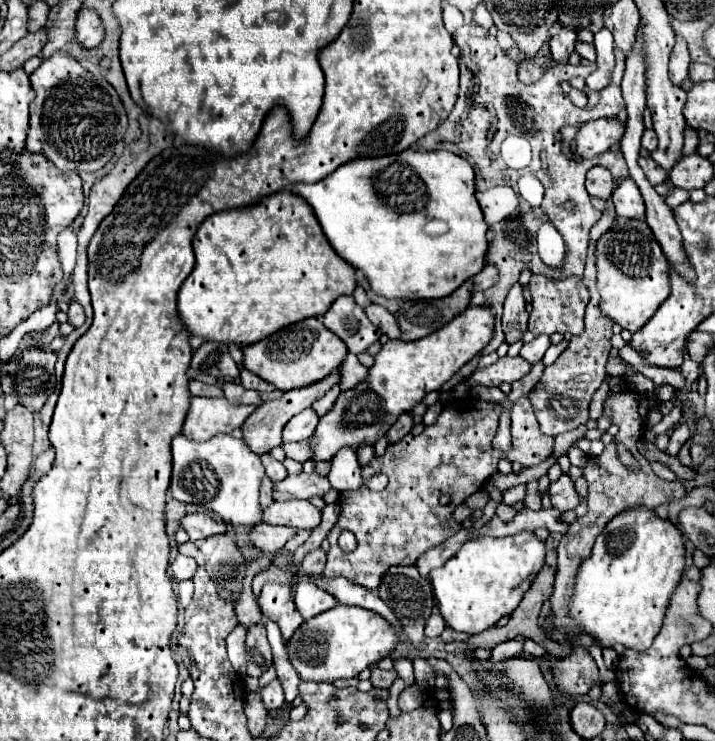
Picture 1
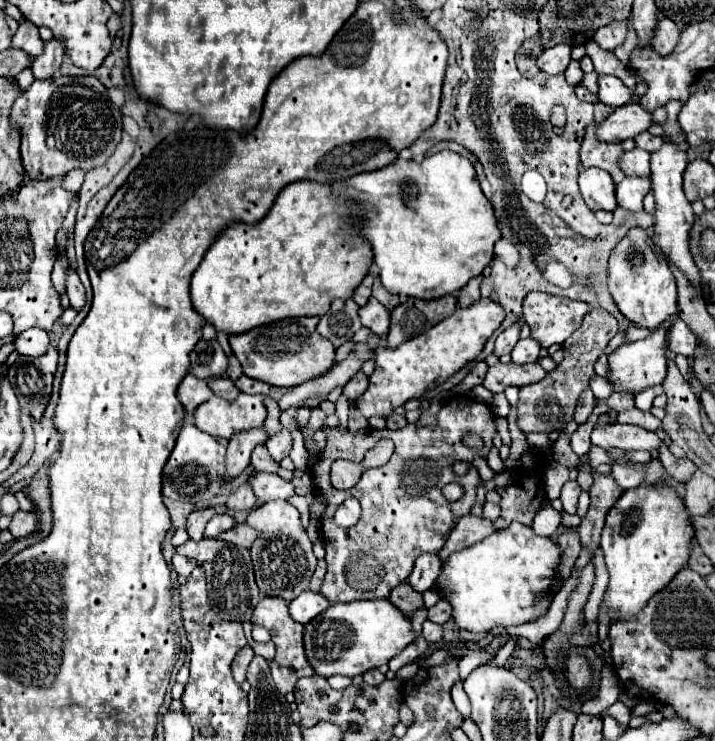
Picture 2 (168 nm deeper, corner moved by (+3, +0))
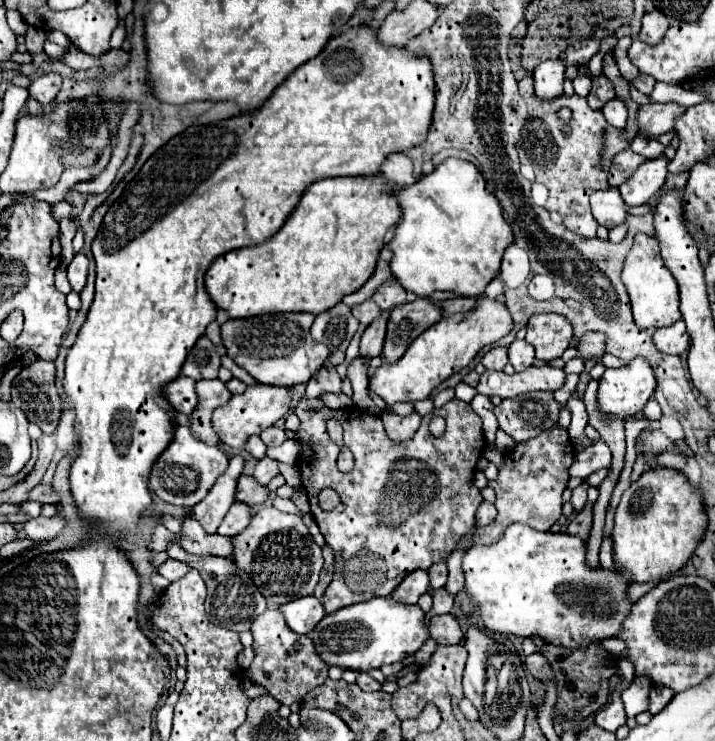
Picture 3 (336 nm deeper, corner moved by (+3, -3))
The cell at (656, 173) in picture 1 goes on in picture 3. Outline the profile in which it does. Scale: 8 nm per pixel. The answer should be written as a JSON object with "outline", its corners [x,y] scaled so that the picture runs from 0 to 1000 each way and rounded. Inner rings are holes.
{"outline":[[[873,202],[862,208],[853,224],[853,240],[850,240],[853,251],[867,251],[870,246],[876,246],[898,219],[903,219],[903,213],[895,208],[887,208],[884,202]]]}

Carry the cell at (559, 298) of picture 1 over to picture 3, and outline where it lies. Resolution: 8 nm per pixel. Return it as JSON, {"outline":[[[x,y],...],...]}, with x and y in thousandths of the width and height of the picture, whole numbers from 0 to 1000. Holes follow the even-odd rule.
{"outline":[[[747,424],[736,443],[736,462],[750,470],[750,483],[761,489],[783,483],[803,453],[800,437],[794,437],[794,429],[786,424]]]}

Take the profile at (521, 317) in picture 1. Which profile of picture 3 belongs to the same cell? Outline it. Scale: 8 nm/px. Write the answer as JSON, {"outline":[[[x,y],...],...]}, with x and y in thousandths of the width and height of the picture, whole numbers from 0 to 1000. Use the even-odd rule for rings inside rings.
{"outline":[[[691,467],[685,475],[677,478],[674,491],[683,499],[702,499],[710,491],[710,470],[708,467]]]}

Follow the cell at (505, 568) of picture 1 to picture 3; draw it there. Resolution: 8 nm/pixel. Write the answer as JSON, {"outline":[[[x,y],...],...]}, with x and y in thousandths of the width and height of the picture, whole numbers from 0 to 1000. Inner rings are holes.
{"outline":[[[716,707],[708,721],[685,737],[660,737],[646,753],[652,780],[652,802],[663,812],[671,839],[685,853],[719,856],[730,861],[755,858],[769,869],[808,874],[825,872],[834,864],[856,861],[867,853],[870,837],[878,831],[884,812],[873,807],[878,780],[870,772],[848,772],[842,767],[825,769],[817,756],[820,731],[794,721],[750,718],[736,707]]]}

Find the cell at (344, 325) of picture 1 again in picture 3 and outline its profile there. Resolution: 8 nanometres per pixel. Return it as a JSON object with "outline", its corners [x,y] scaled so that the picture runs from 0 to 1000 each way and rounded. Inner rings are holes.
{"outline":[[[476,408],[467,416],[442,426],[434,448],[442,462],[450,462],[459,467],[462,475],[470,475],[487,470],[498,445],[501,445],[501,435],[492,426],[490,413]]]}

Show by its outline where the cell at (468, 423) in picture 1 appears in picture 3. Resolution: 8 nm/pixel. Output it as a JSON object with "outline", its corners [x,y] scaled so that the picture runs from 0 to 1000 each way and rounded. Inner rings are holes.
{"outline":[[[422,537],[422,543],[414,548],[414,561],[420,564],[420,578],[414,580],[420,594],[420,618],[417,632],[422,637],[422,656],[434,675],[436,696],[448,713],[448,718],[456,726],[456,734],[464,740],[470,756],[467,756],[467,780],[462,791],[453,799],[453,821],[456,826],[470,826],[481,818],[501,815],[509,810],[517,810],[523,804],[545,804],[548,796],[579,769],[590,767],[599,769],[607,758],[615,758],[624,753],[624,748],[641,734],[641,729],[663,715],[666,704],[666,688],[671,677],[677,675],[671,661],[660,656],[666,623],[674,613],[677,588],[674,588],[674,567],[660,553],[655,543],[646,543],[641,537],[621,545],[615,553],[601,556],[590,564],[587,580],[579,591],[565,596],[548,596],[534,575],[534,567],[529,561],[520,561],[509,553],[501,553],[498,548],[490,548],[490,553],[462,553],[450,548],[445,540],[442,553],[431,548],[434,543]],[[604,561],[621,561],[624,567],[624,583],[618,591],[607,591],[599,580],[599,570]],[[462,564],[470,564],[481,578],[481,602],[495,613],[495,634],[492,637],[476,637],[470,629],[476,602],[470,602],[456,583],[456,570]],[[453,659],[464,659],[476,669],[476,680],[456,691],[445,680],[445,667]]]}

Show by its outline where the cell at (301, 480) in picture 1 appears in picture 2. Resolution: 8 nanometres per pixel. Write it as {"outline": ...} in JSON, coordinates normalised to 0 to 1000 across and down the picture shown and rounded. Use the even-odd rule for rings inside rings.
{"outline":[[[355,636],[350,641],[347,652],[352,655],[355,668],[366,679],[369,676],[380,676],[380,673],[403,673],[403,671],[411,668],[408,652],[406,649],[397,649],[386,638],[364,638],[364,636]]]}

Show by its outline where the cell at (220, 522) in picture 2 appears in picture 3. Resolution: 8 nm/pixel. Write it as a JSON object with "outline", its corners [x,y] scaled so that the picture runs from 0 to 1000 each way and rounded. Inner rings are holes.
{"outline":[[[327,677],[324,686],[319,688],[319,694],[313,696],[305,718],[310,723],[330,723],[336,721],[347,707],[350,707],[350,699],[352,699],[352,686],[347,686],[344,680],[336,680],[336,677]]]}

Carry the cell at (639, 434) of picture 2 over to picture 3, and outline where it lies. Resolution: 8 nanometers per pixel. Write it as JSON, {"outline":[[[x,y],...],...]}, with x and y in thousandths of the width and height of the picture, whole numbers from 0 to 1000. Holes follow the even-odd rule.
{"outline":[[[831,594],[828,602],[803,613],[803,623],[797,629],[797,642],[822,645],[828,637],[839,632],[850,632],[856,623],[856,610],[845,594]]]}

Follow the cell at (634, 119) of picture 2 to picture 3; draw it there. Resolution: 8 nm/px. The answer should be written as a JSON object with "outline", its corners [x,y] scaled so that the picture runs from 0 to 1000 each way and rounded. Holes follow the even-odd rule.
{"outline":[[[901,140],[890,151],[890,167],[892,167],[892,181],[917,186],[943,170],[943,159],[951,157],[959,146],[948,140]]]}

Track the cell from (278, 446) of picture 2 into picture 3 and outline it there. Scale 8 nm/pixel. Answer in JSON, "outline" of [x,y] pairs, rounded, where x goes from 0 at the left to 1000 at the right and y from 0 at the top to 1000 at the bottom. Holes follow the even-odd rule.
{"outline":[[[366,618],[361,626],[358,626],[358,632],[355,632],[355,645],[364,650],[364,653],[375,653],[392,634],[389,634],[389,621],[383,621],[383,618]]]}

